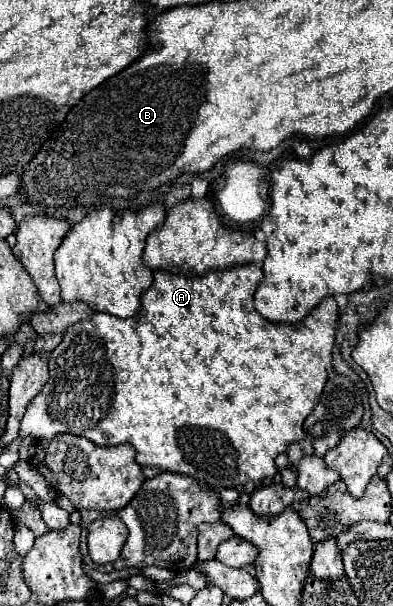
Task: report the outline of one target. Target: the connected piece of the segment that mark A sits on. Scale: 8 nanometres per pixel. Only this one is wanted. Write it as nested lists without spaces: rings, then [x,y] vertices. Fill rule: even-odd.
[[[255,264],[227,268],[221,272],[207,272],[205,276],[183,276],[183,274],[169,274],[169,272],[155,272],[153,284],[149,290],[141,296],[141,310],[139,316],[133,318],[115,318],[111,314],[95,312],[89,320],[81,320],[73,324],[61,344],[51,352],[49,356],[49,380],[41,394],[31,402],[31,408],[27,408],[23,422],[21,422],[21,438],[53,438],[59,432],[69,432],[75,436],[83,436],[97,446],[117,446],[117,444],[131,444],[137,450],[137,464],[141,468],[153,466],[165,472],[179,472],[187,474],[195,480],[205,482],[207,486],[215,490],[245,486],[247,482],[261,482],[265,478],[273,478],[277,472],[275,458],[287,450],[289,444],[301,440],[303,434],[303,422],[313,412],[313,406],[321,398],[321,390],[327,382],[329,370],[333,368],[331,352],[335,346],[335,328],[337,328],[337,302],[335,298],[325,298],[313,312],[299,322],[297,326],[277,326],[273,322],[267,322],[263,316],[255,310],[255,290],[263,282],[263,270]]]

